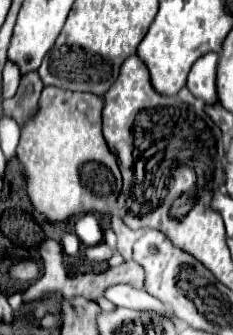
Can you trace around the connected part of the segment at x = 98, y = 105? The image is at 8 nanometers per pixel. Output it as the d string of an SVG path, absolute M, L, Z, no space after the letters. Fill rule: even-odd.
M44 87L38 113L22 125L20 145L16 149L16 157L24 167L26 175L26 191L34 205L34 209L46 215L52 223L64 221L70 215L78 215L82 211L96 211L106 215L108 207L116 203L122 179L116 155L108 149L102 135L102 99L90 93L72 93L58 87ZM86 165L86 185L82 183L82 169Z

